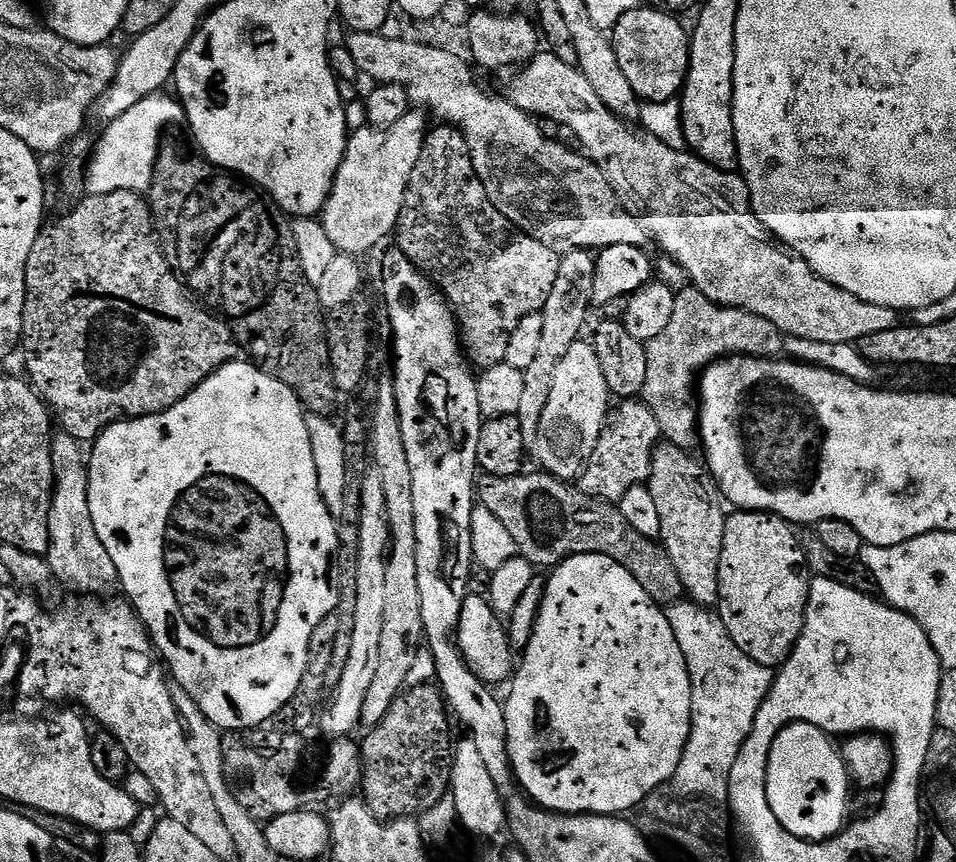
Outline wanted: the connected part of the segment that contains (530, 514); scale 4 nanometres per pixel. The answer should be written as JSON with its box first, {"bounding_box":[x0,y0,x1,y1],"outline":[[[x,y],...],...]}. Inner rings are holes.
{"bounding_box":[478,470,684,606],"outline":[[[543,470],[535,471],[510,478],[481,475],[478,480],[479,503],[506,526],[519,555],[537,569],[551,570],[571,556],[602,554],[630,570],[655,604],[667,606],[684,596],[682,578],[678,578],[678,570],[674,570],[663,544],[638,534],[622,518],[615,503],[588,496],[575,483],[559,480]]]}

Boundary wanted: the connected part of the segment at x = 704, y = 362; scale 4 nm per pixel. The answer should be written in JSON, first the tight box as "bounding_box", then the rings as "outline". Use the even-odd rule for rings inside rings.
{"bounding_box":[642,288,785,450],"outline":[[[685,288],[677,291],[674,314],[666,330],[646,346],[646,386],[642,399],[650,414],[658,418],[661,437],[674,446],[692,450],[700,444],[696,387],[704,369],[725,356],[779,357],[785,335],[774,322],[766,322],[766,318],[758,318],[758,314],[715,304],[697,288]]]}

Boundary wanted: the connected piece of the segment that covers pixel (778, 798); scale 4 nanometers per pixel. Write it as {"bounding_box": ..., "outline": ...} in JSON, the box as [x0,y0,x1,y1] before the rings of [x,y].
{"bounding_box":[767,722,852,842],"outline":[[[798,722],[785,726],[774,738],[770,748],[770,758],[767,760],[767,801],[779,824],[800,840],[819,842],[832,839],[846,826],[848,792],[852,782],[841,751],[832,743],[829,733],[822,731],[820,727]]]}

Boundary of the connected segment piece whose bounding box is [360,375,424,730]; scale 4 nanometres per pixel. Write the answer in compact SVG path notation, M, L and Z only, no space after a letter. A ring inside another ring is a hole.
M391 375L380 380L380 389L376 392L376 405L370 416L370 456L374 463L374 470L382 478L382 490L386 496L386 518L388 519L388 534L390 547L386 553L386 579L384 579L384 613L382 614L382 642L378 645L378 671L370 681L370 690L366 693L366 700L362 702L360 724L365 729L377 728L386 718L390 706L399 698L409 681L408 674L416 661L416 653L422 644L424 627L422 626L422 597L418 591L418 534L414 530L414 478L410 478L410 462L406 458L406 442L402 442L402 426L398 414L396 401L396 386Z

